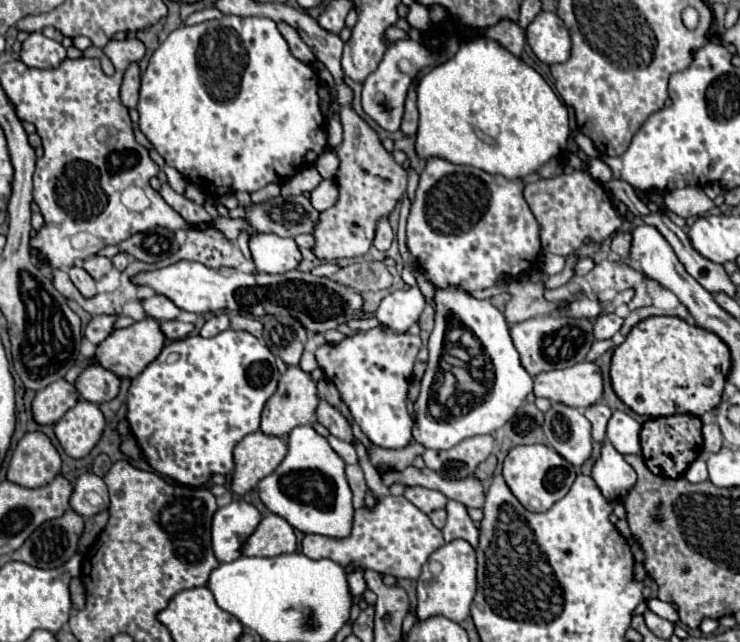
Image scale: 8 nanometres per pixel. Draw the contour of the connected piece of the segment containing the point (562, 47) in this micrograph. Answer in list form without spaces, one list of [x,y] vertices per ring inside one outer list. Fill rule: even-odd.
[[[541,11],[527,27],[527,43],[543,63],[563,63],[571,53],[571,37],[563,21],[551,13]]]

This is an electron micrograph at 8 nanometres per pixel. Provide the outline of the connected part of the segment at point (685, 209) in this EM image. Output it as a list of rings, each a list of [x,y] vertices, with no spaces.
[[[683,187],[669,191],[665,193],[665,205],[679,217],[699,217],[715,207],[701,187]]]

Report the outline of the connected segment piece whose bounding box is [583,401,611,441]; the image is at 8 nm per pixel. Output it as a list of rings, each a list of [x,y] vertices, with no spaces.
[[[597,401],[595,405],[587,407],[583,413],[593,425],[593,439],[603,441],[605,439],[605,427],[607,427],[607,421],[611,417],[611,409],[603,401]]]

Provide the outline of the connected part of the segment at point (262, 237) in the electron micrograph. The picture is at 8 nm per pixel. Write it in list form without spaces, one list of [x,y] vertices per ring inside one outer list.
[[[257,233],[249,239],[255,267],[263,273],[287,273],[301,263],[301,251],[293,239]]]

